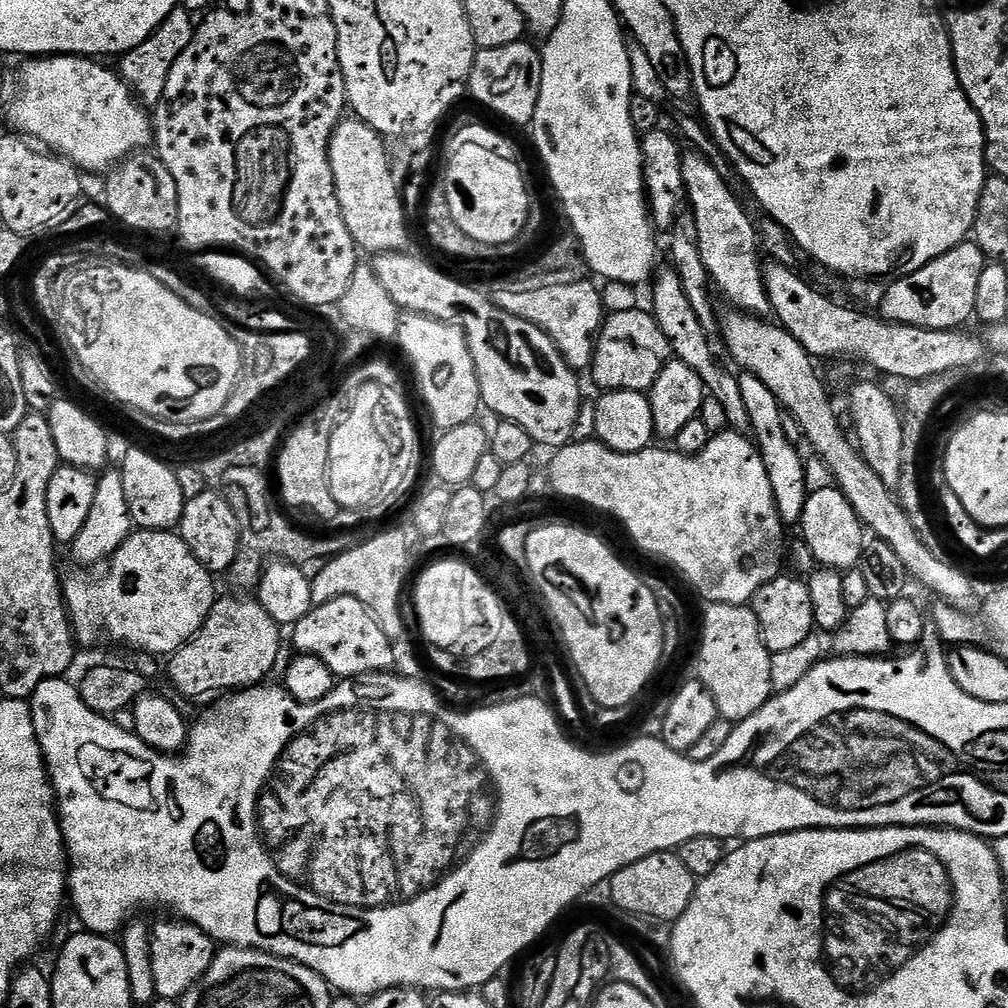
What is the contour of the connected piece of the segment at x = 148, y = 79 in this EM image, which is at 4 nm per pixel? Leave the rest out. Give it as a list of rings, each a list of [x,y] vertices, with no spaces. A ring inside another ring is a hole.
[[[183,6],[178,7],[166,18],[166,22],[162,22],[162,26],[158,26],[158,30],[154,30],[154,34],[150,34],[150,38],[146,38],[146,42],[142,42],[142,46],[134,46],[134,50],[119,57],[120,77],[132,89],[133,96],[145,109],[155,109],[160,103],[162,94],[166,94],[166,82],[170,78],[170,70],[174,70],[174,62],[178,62],[182,50],[190,46],[196,33],[196,25],[193,13]]]

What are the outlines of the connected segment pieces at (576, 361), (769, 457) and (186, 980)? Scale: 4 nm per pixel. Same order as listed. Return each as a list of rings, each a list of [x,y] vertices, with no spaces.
[[[584,278],[573,284],[544,284],[532,292],[509,293],[493,291],[495,304],[531,324],[538,325],[558,346],[568,365],[577,370],[587,369],[592,363],[595,342],[602,323],[601,289]]]
[[[741,371],[738,379],[746,411],[750,413],[750,422],[752,423],[750,434],[756,447],[760,450],[764,469],[770,478],[770,486],[774,490],[774,502],[778,514],[785,525],[799,525],[802,510],[806,506],[810,485],[808,485],[808,472],[804,469],[804,460],[800,457],[799,450],[792,445],[792,440],[788,437],[788,428],[784,425],[786,413],[780,407],[780,400],[774,398],[770,386],[766,386],[766,382],[762,382],[762,378]]]
[[[179,918],[160,920],[150,928],[152,945],[150,962],[154,966],[154,986],[162,1000],[180,1000],[210,970],[218,951],[217,941],[204,933],[201,928],[188,924]]]

